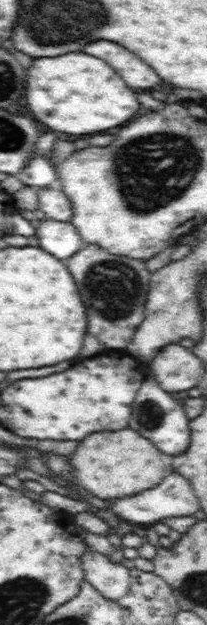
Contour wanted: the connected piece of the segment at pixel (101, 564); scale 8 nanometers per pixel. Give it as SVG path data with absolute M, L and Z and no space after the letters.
M89 546L80 556L80 564L89 582L102 596L118 602L130 593L129 570L122 564L112 562L108 556L92 550Z

